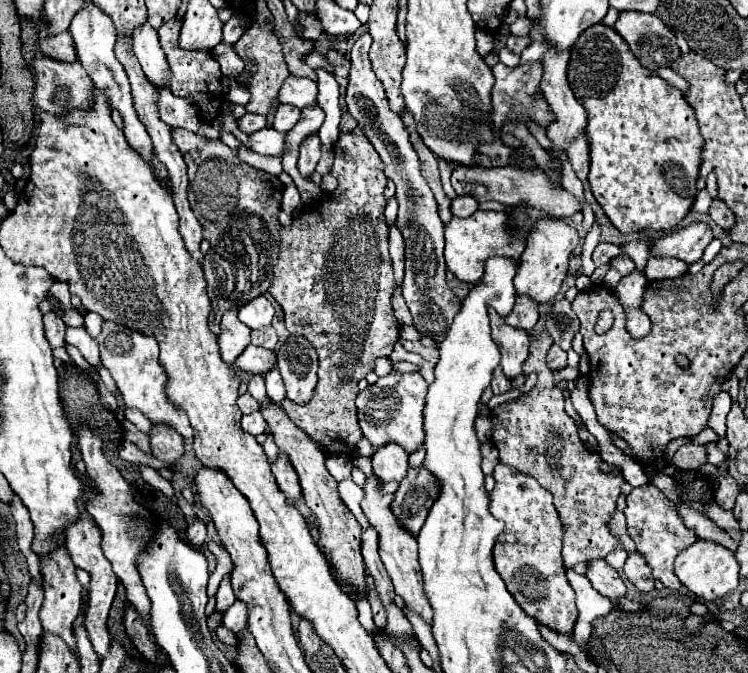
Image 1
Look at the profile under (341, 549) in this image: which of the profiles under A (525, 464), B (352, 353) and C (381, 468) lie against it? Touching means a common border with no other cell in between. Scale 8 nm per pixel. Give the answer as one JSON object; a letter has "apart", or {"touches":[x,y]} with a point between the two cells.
{"A":"apart","B":{"touches":[302,430]},"C":"apart"}

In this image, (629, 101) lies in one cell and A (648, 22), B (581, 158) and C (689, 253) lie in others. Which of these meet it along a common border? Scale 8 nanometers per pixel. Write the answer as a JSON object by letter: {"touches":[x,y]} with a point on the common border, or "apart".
{"A":{"touches":[630,50]},"B":{"touches":[589,153]},"C":{"touches":[665,231]}}

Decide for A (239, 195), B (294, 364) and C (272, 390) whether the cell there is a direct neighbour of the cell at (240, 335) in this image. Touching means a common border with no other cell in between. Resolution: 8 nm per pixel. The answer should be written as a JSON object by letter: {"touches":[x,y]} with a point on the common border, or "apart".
{"A":{"touches":[221,318]},"B":"apart","C":"apart"}

